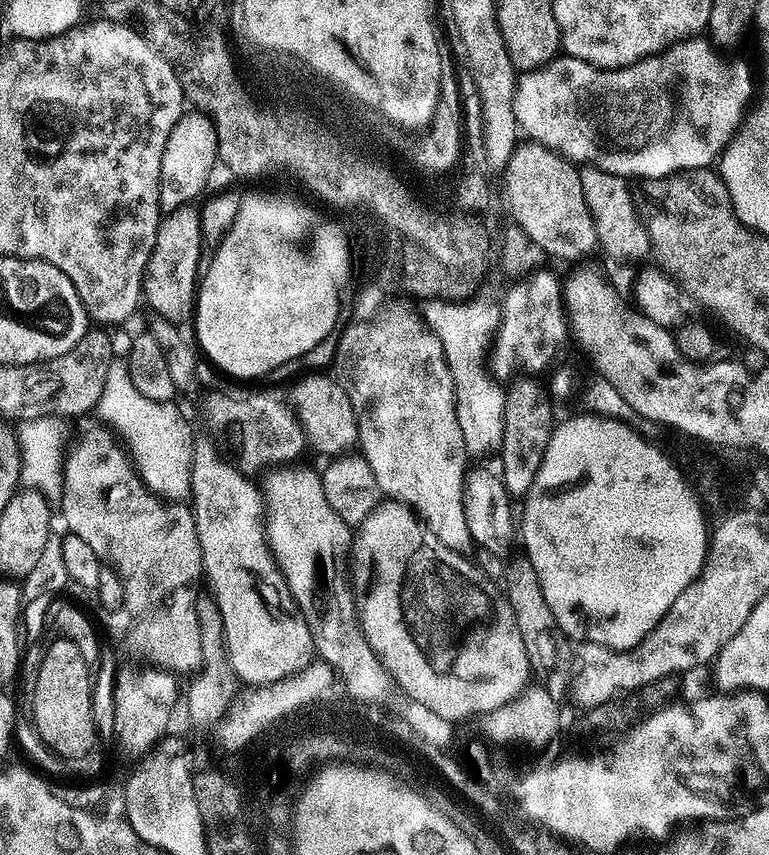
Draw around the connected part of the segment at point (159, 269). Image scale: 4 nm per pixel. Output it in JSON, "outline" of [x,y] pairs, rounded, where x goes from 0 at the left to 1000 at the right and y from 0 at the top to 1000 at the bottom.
{"outline":[[[254,237],[237,240],[209,256],[200,292],[187,317],[185,346],[202,368],[228,377],[251,373],[261,301],[260,243]]]}

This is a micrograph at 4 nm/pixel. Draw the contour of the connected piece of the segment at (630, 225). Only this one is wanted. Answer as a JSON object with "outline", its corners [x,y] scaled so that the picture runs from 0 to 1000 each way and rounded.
{"outline":[[[759,194],[754,196],[754,212],[757,213],[757,232],[762,232],[762,241],[770,251],[775,265],[775,282],[779,294],[787,295],[796,304],[832,304],[844,298],[848,284],[843,277],[843,265],[837,262],[836,251],[830,242],[828,230],[822,230],[817,221],[818,212],[809,206],[800,206],[778,194]]]}

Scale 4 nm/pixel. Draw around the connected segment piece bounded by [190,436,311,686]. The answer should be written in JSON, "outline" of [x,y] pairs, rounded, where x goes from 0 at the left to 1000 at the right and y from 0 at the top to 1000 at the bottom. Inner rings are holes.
{"outline":[[[255,510],[250,524],[250,557],[247,560],[247,593],[257,620],[257,634],[265,658],[264,677],[276,689],[273,696],[281,703],[289,718],[291,754],[307,786],[308,796],[322,802],[352,802],[359,792],[390,781],[401,772],[401,742],[403,732],[385,702],[377,685],[354,647],[346,621],[346,586],[339,572],[333,571],[316,557],[311,546],[300,547],[283,531],[276,513]]]}

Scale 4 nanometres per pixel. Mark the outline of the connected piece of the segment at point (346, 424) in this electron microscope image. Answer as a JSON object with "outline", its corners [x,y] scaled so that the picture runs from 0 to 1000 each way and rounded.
{"outline":[[[395,437],[380,454],[377,471],[395,499],[395,510],[402,520],[406,519],[421,532],[421,536],[436,536],[466,519],[463,509],[463,485],[460,475],[455,475],[455,465],[442,446],[427,437]]]}

